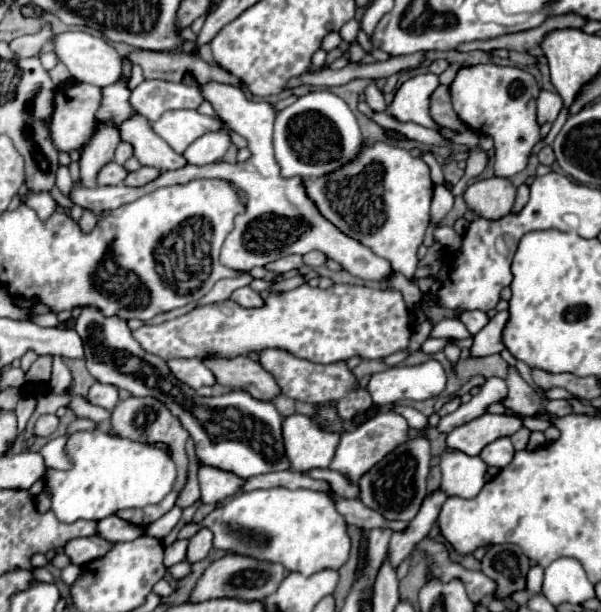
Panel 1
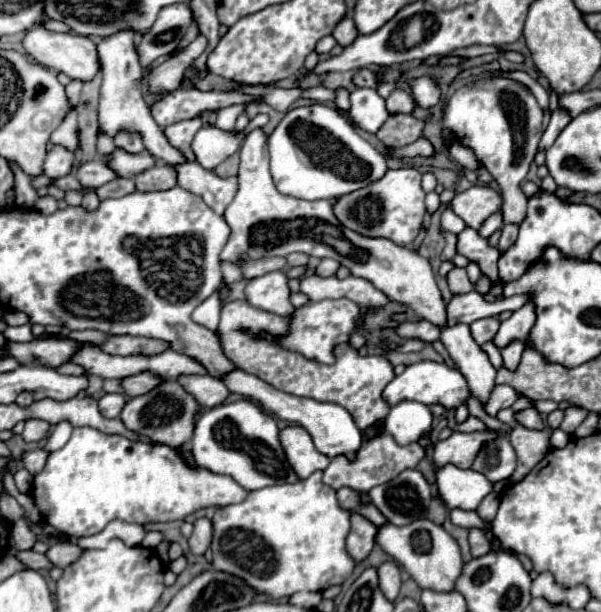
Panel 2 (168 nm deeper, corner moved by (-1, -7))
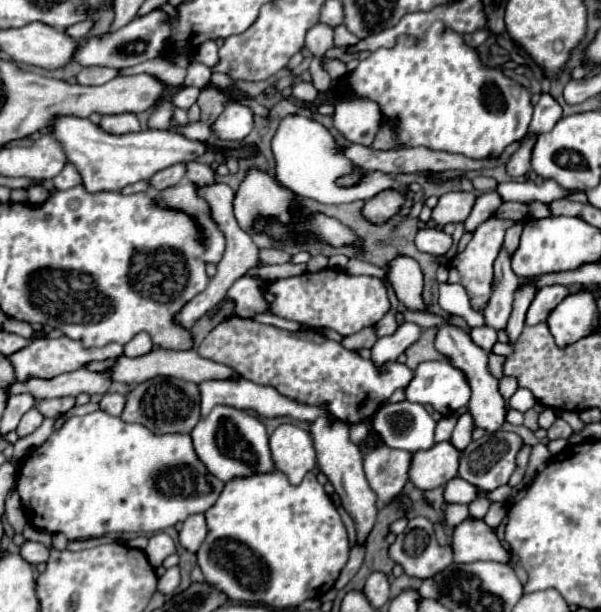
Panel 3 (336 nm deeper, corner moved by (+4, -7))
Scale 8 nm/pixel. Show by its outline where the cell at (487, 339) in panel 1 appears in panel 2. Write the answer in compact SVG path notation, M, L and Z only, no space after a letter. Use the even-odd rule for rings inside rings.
M535 303L523 305L519 311L515 311L507 321L501 323L499 333L495 337L495 345L501 349L509 345L513 339L525 339L531 331L531 325L535 325Z

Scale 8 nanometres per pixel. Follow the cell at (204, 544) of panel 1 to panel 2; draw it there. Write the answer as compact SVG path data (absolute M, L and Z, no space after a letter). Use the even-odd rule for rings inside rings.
M201 517L193 523L193 533L189 537L189 549L195 555L203 555L211 545L211 521Z

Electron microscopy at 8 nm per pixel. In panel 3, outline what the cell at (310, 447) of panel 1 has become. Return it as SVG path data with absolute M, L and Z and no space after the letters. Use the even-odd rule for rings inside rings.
M280 425L270 435L270 449L276 463L292 485L298 485L308 471L316 469L316 451L310 433L296 425Z

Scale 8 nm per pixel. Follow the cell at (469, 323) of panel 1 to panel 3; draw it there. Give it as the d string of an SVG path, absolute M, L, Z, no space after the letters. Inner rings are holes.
M482 325L482 327L474 327L474 329L470 331L470 337L472 337L472 341L474 341L478 347L486 349L488 353L490 353L492 345L496 343L496 331L494 331L492 327L488 327L488 325Z

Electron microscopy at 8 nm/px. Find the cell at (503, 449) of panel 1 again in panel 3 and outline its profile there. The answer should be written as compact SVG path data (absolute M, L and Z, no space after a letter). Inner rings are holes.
M494 431L494 433L486 433L482 439L472 441L460 457L460 477L470 481L472 485L478 485L480 489L496 489L504 483L508 483L512 471L514 471L514 457L518 453L518 449L522 447L522 439L516 433L508 433L508 431Z

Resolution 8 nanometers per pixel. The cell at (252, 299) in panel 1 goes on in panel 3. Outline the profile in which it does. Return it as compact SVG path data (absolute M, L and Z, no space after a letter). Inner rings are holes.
M238 315L222 319L200 343L198 353L236 369L244 379L258 385L272 385L288 399L304 405L322 405L330 415L348 425L370 423L380 405L386 403L396 389L404 389L412 377L412 369L402 363L388 361L376 367L372 359L364 359L320 333L292 333Z

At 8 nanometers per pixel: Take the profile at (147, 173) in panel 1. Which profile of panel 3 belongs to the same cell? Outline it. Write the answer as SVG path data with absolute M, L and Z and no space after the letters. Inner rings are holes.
M178 163L178 165L172 165L172 167L166 167L158 173L154 173L150 177L150 185L156 189L156 191L164 191L168 187L174 187L178 185L182 179L184 179L184 173L186 173L186 165L184 163Z

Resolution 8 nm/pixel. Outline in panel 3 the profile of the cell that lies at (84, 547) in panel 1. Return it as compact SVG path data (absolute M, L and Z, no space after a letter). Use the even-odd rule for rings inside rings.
M26 541L24 547L22 547L22 557L32 563L32 565L38 565L38 563L46 563L48 557L50 557L50 549L42 543L34 543L34 541Z

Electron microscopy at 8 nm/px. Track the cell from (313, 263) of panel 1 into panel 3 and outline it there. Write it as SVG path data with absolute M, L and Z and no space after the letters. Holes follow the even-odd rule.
M262 249L260 251L260 257L262 257L262 263L264 265L278 265L278 263L288 263L292 257L282 251L282 249Z

